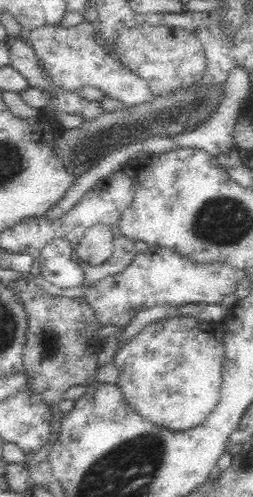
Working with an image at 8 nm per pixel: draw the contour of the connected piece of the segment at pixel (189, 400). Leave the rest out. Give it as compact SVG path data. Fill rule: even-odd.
M178 315L162 317L143 324L134 334L118 340L112 362L118 374L114 384L128 411L171 431L185 431L201 425L220 402L222 363L225 349L217 331L218 324Z

